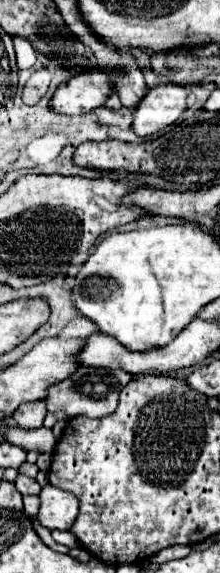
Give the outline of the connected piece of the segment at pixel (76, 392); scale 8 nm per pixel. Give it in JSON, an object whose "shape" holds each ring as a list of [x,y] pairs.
{"shape":[[[84,366],[78,368],[74,374],[70,374],[62,382],[48,388],[48,396],[44,398],[46,410],[48,410],[48,414],[44,418],[44,426],[52,428],[58,420],[72,420],[76,416],[100,418],[100,416],[112,414],[118,406],[120,390],[130,380],[132,380],[132,376],[128,372],[122,372],[122,370],[108,372],[108,370],[94,370],[94,368],[84,368]]]}

